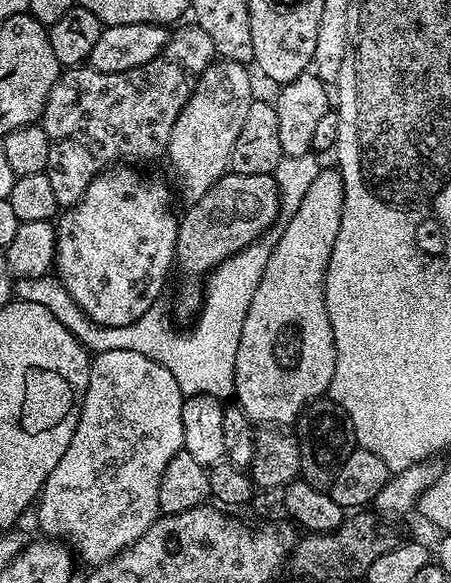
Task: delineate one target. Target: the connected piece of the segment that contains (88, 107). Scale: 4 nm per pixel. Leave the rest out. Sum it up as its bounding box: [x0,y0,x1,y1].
[42,23,217,210]

